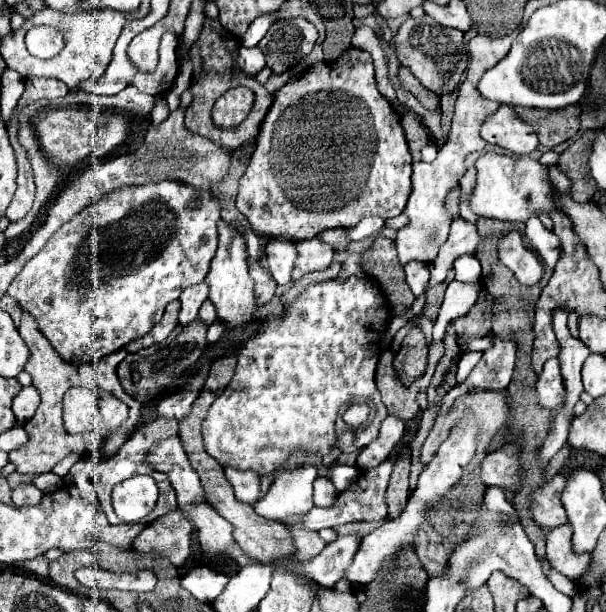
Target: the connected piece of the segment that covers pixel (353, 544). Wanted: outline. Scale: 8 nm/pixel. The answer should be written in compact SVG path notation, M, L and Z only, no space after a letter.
M341 536L331 544L327 544L313 560L297 562L295 572L305 574L307 578L319 582L325 588L333 588L349 568L359 548L359 542L361 536Z

